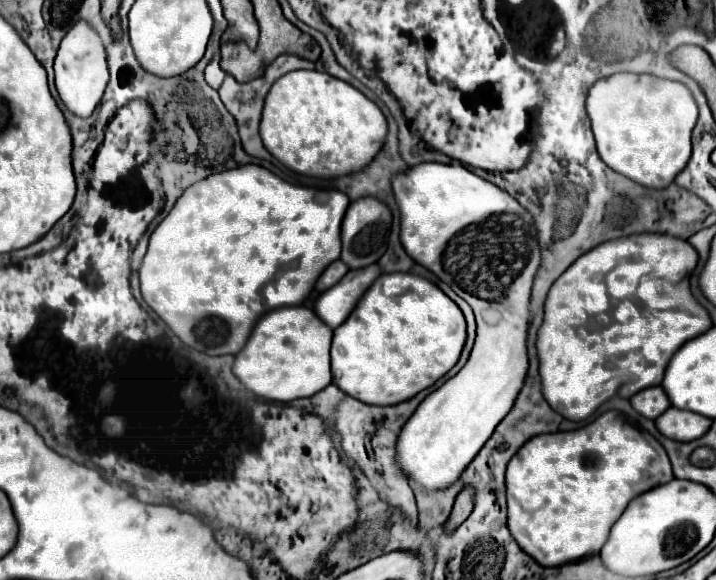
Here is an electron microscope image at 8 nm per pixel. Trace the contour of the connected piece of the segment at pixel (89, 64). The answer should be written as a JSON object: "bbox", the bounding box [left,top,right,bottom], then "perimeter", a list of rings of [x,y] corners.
{"bbox":[55,22,109,116],"perimeter":[[[77,22],[61,40],[55,56],[55,86],[65,106],[77,116],[89,116],[99,104],[109,82],[105,46],[89,22]]]}

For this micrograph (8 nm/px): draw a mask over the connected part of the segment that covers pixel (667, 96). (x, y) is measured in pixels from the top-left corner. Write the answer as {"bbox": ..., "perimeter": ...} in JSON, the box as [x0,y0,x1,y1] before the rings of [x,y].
{"bbox":[585,72,699,188],"perimeter":[[[617,72],[597,80],[585,102],[601,160],[615,172],[649,188],[665,188],[691,158],[691,132],[699,110],[693,94],[675,80]]]}

